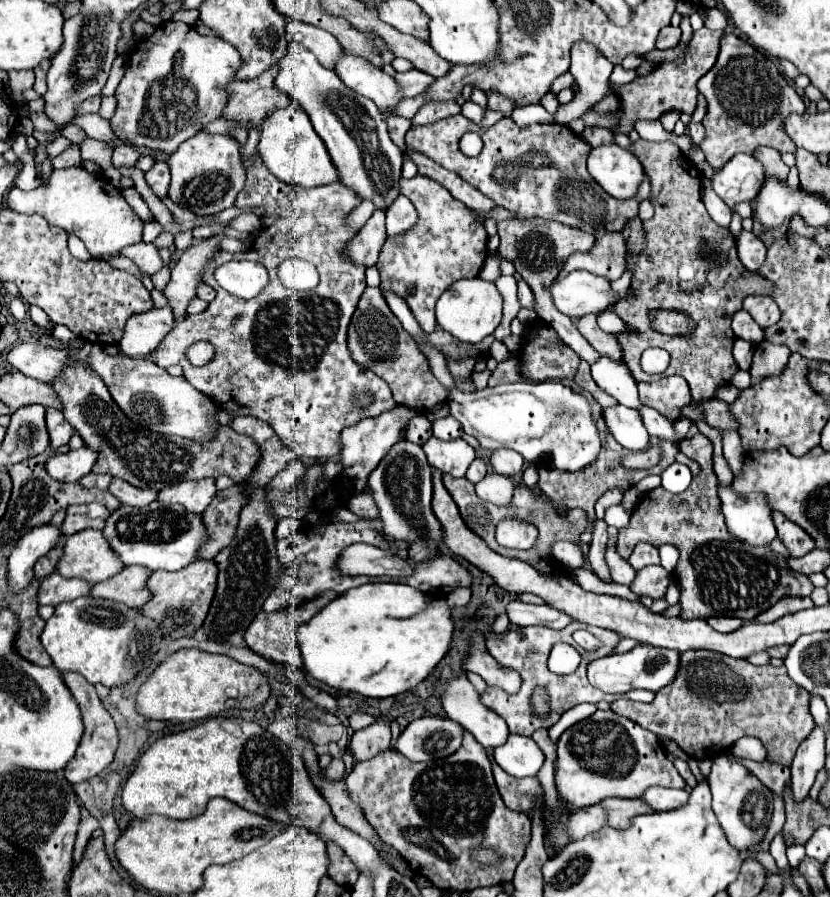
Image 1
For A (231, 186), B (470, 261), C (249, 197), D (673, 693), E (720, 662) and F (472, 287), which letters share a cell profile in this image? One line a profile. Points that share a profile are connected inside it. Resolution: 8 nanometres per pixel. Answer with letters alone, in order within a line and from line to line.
A
B
C
D E
F

